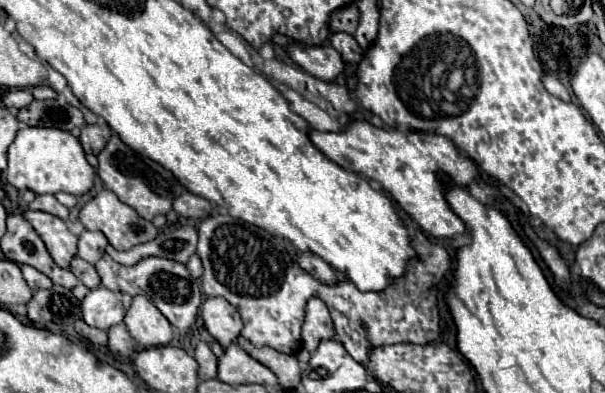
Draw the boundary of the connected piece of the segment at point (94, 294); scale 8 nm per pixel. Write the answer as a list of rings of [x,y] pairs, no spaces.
[[[103,285],[87,293],[87,297],[81,303],[81,311],[85,323],[97,329],[109,329],[117,323],[123,323],[125,317],[125,309],[119,295]]]

